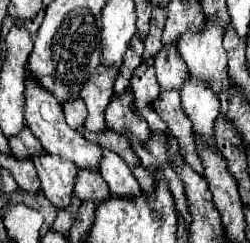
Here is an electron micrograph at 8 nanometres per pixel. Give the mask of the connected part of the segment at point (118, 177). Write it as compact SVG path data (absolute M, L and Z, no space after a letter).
M104 148L104 156L100 160L98 172L106 180L110 192L114 196L138 196L140 194L138 182L134 180L126 162L116 152Z

